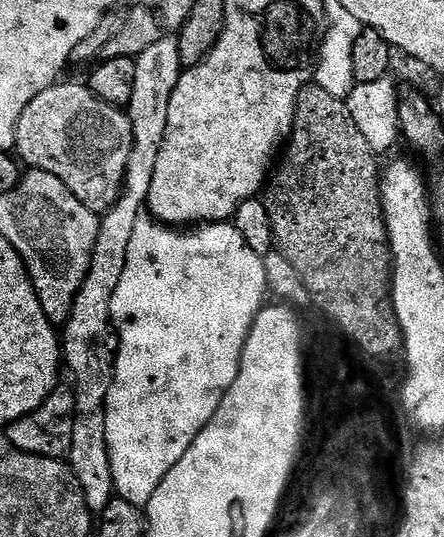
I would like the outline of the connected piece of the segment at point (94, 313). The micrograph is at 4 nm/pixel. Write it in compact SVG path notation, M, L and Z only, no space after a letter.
M177 37L165 38L152 44L152 48L144 48L144 52L136 59L136 84L132 87L132 100L128 107L132 124L132 148L128 152L126 178L122 182L122 192L112 203L109 210L101 215L96 236L96 248L92 252L92 262L86 273L80 292L72 304L70 319L64 323L60 334L60 345L65 369L70 369L69 381L74 388L74 423L72 424L72 448L68 455L70 467L74 469L76 480L80 480L80 488L84 492L84 500L88 500L91 515L101 515L104 508L115 498L114 481L112 480L112 464L108 456L108 436L106 435L106 401L114 379L114 365L118 359L118 332L114 329L114 321L110 319L112 296L116 292L116 284L120 284L120 276L124 272L124 264L128 260L128 240L132 240L132 231L136 228L136 220L147 209L148 192L152 188L152 176L156 172L156 156L160 152L160 144L168 128L168 100L176 88L178 78L183 72L183 64L178 51Z

